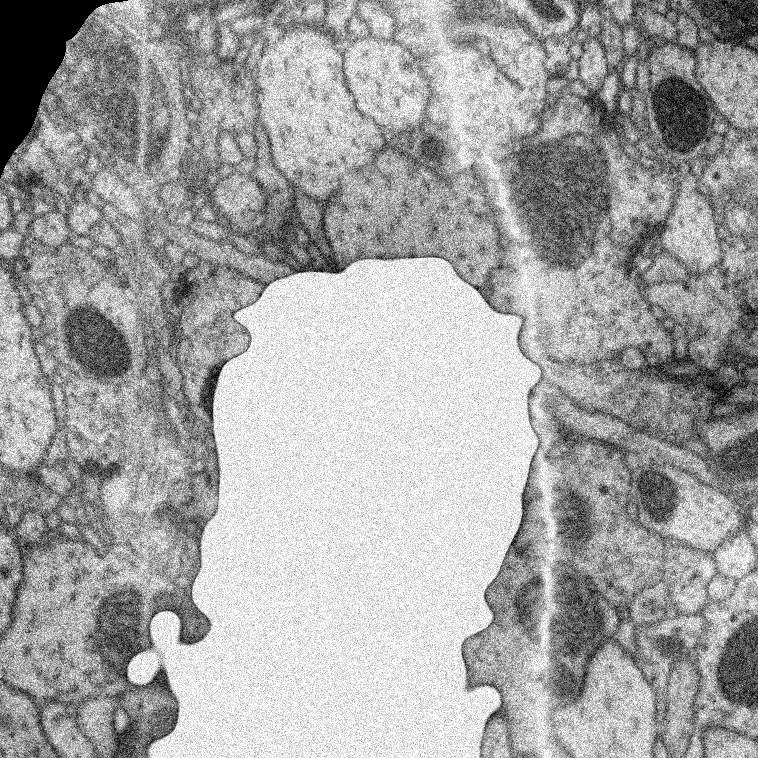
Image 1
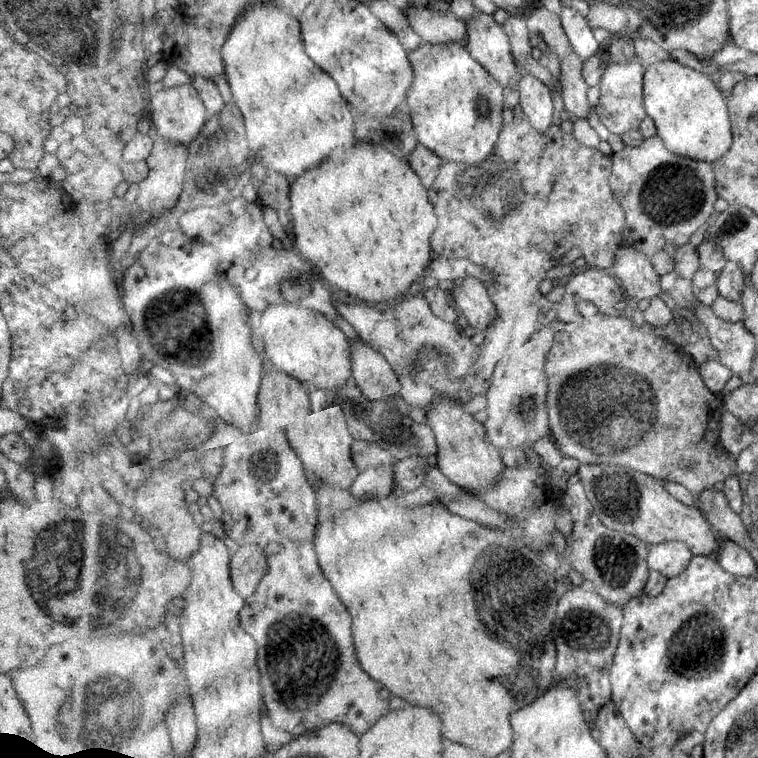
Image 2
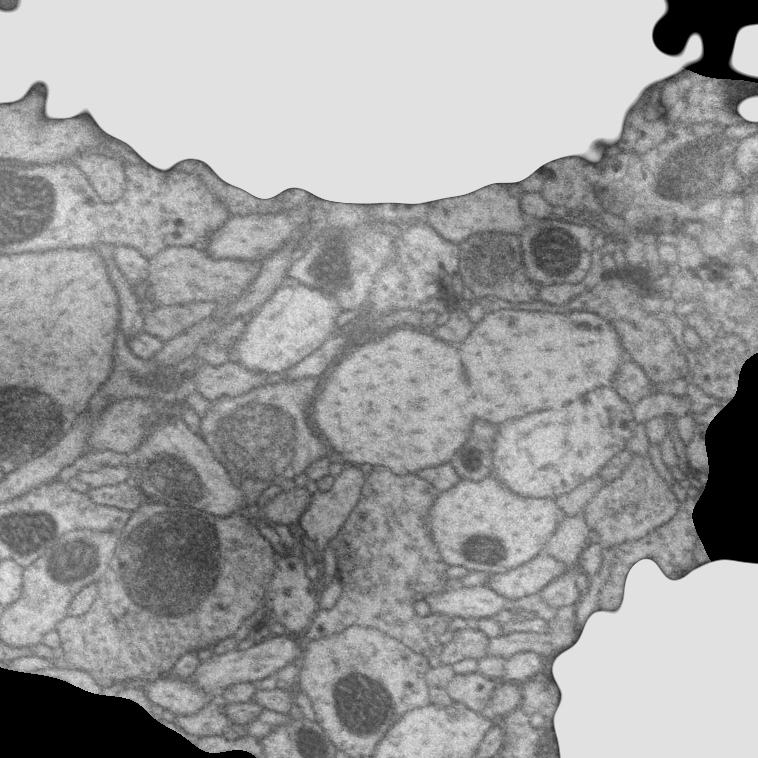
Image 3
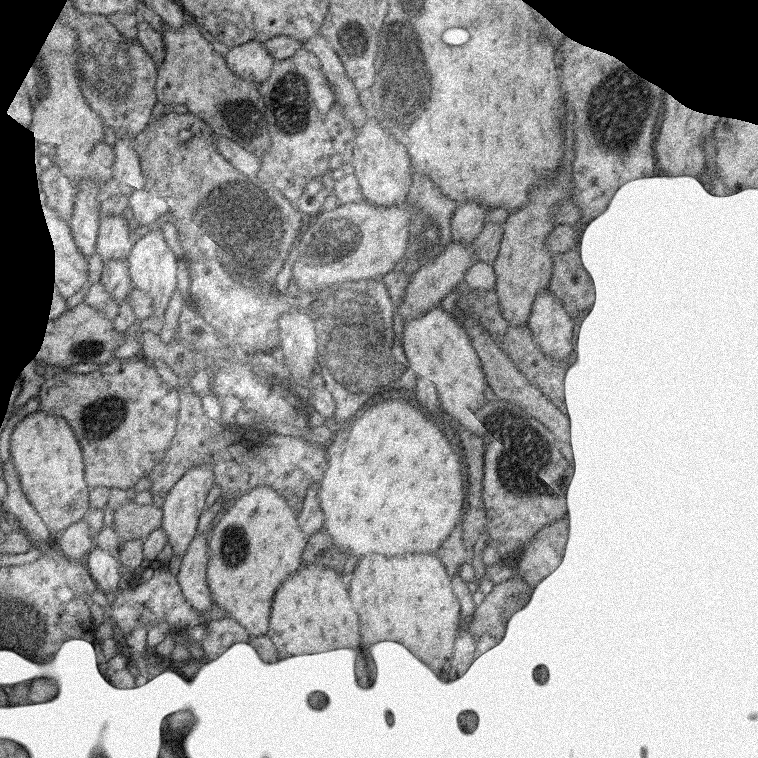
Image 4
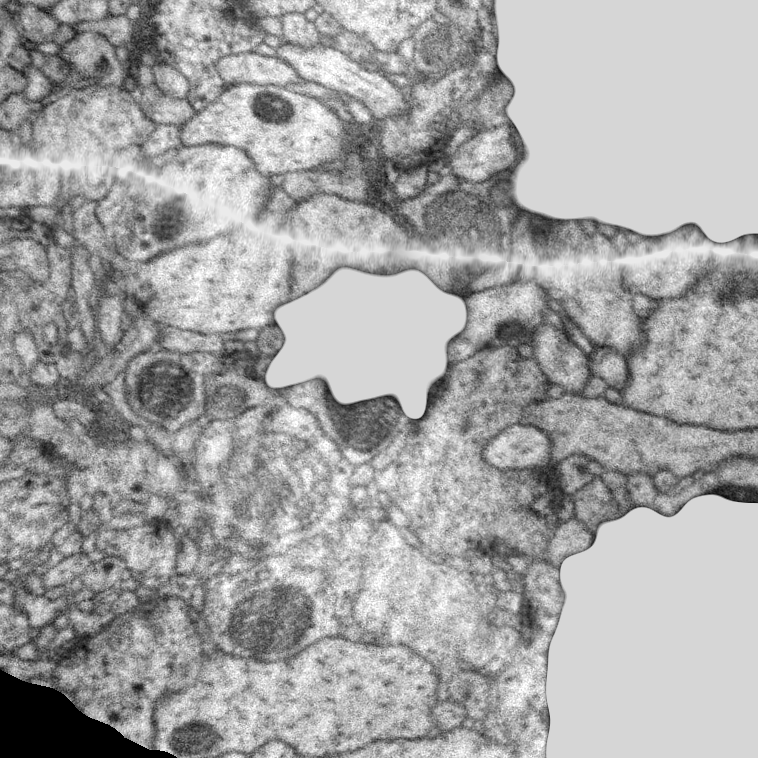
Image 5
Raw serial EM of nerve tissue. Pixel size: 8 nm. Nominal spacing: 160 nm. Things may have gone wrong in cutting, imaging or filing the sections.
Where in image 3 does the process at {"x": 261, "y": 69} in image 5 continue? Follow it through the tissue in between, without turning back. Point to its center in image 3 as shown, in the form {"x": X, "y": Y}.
{"x": 530, "y": 578}

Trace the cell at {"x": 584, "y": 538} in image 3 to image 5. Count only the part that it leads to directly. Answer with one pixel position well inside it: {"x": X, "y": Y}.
{"x": 161, "y": 106}

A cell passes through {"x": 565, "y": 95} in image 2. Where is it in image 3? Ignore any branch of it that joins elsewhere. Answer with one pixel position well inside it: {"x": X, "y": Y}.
{"x": 468, "y": 643}

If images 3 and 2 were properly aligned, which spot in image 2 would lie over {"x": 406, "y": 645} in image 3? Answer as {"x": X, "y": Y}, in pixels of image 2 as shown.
{"x": 598, "y": 171}

